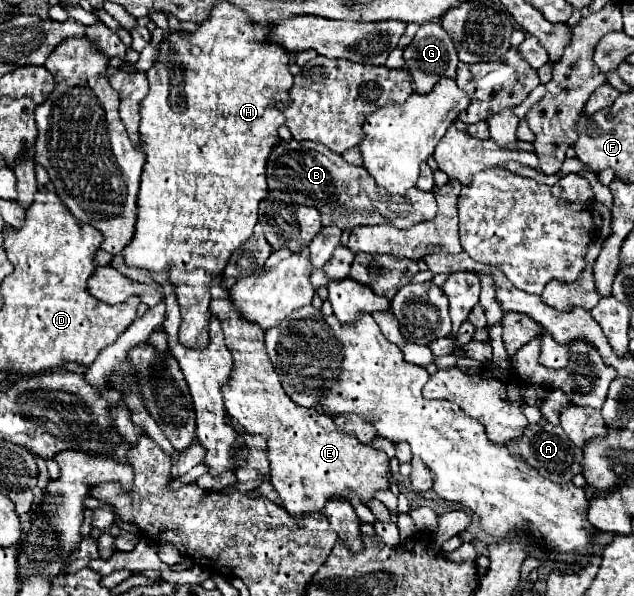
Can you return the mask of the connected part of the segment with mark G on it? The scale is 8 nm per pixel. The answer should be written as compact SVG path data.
M424 23L404 49L404 61L416 91L422 95L428 93L440 77L448 77L448 71L456 71L458 53L440 23Z

